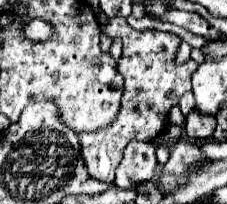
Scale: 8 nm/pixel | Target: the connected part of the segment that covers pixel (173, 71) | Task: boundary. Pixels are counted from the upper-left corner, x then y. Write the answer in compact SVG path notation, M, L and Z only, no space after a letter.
M124 17L108 19L102 27L102 35L108 35L110 39L122 41L122 57L118 61L118 71L126 79L124 93L122 93L122 107L118 111L116 121L100 131L94 133L80 133L82 143L82 155L88 167L90 177L112 183L114 181L114 169L118 167L122 159L122 151L128 141L152 141L162 129L164 129L164 117L170 111L172 105L178 105L178 99L192 89L190 77L198 69L196 61L188 61L184 65L176 65L176 49L180 47L182 39L172 33L162 31L136 31L132 29Z

